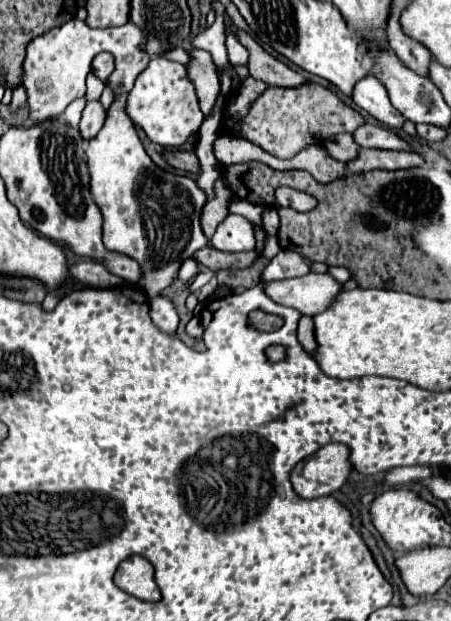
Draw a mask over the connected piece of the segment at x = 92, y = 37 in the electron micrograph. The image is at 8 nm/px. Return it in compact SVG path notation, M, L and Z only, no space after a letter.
M78 18L62 24L60 28L52 28L50 32L36 36L26 48L22 80L22 86L28 90L32 124L60 118L74 98L86 94L86 77L91 70L92 58L100 52L110 52L116 58L116 72L112 72L108 80L112 94L128 94L134 86L136 76L150 62L148 52L144 52L144 44L146 38L142 36L142 28L138 28L136 24L128 22L120 28L90 28Z

